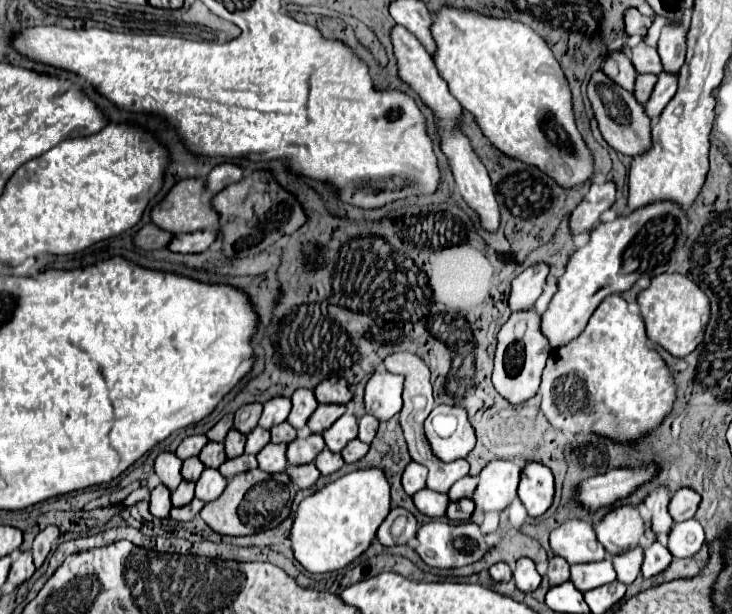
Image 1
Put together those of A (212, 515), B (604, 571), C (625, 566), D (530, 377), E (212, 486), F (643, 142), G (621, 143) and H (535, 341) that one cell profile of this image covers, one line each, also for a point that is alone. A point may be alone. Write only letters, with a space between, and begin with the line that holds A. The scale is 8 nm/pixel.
A
B
C
D H
E
F G

